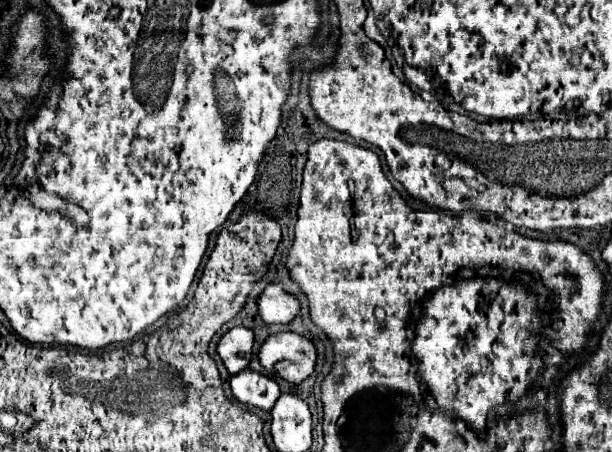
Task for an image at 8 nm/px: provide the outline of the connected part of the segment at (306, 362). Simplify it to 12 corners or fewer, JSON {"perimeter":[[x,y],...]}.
{"perimeter":[[296,332],[262,342],[270,374],[300,384],[314,370],[316,348]]}

